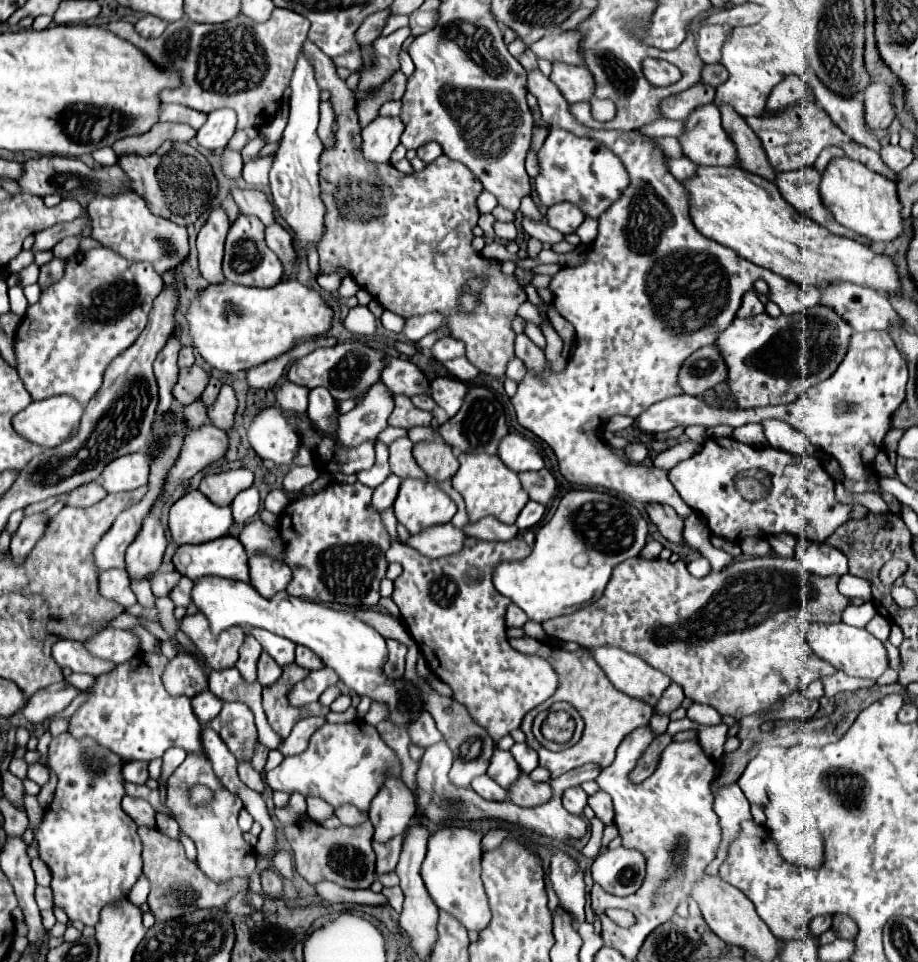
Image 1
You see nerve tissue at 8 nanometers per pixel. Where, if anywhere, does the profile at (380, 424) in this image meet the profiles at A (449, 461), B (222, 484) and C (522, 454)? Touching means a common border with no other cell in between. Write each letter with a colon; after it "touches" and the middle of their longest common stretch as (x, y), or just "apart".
A: apart
B: apart
C: apart

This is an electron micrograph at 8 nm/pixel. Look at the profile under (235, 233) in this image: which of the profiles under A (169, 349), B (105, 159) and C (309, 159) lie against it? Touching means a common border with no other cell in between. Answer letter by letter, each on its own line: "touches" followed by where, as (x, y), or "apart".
A: apart
B: apart
C: apart

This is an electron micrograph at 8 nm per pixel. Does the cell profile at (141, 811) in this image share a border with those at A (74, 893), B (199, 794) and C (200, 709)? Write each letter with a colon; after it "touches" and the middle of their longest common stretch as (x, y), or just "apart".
A: touches (127, 813)
B: apart
C: apart

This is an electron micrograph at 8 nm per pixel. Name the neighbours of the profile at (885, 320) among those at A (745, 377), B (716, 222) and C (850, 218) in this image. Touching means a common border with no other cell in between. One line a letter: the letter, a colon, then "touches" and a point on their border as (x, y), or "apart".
A: touches (839, 314)
B: touches (853, 283)
C: apart

